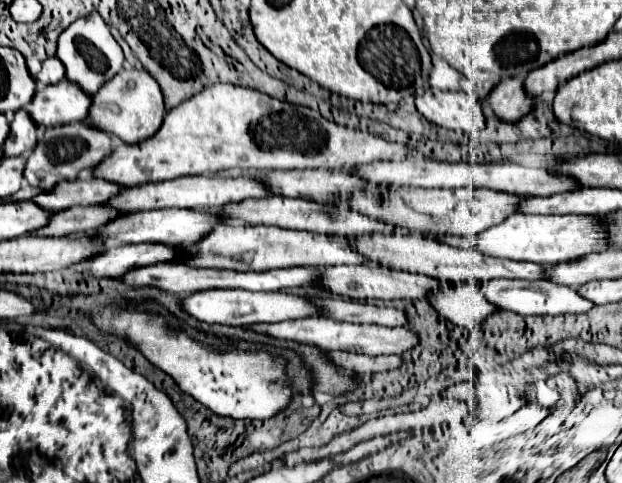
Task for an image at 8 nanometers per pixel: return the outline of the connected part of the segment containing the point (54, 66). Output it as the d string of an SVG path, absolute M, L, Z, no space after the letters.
M56 57L46 59L42 63L40 73L36 75L36 81L40 85L54 85L56 81L62 81L62 79L64 79L64 65L60 65L60 61L56 61Z

